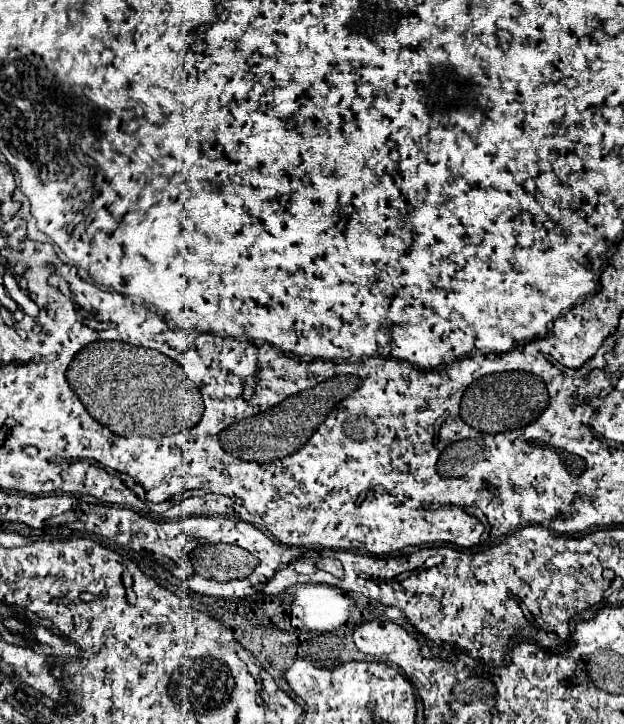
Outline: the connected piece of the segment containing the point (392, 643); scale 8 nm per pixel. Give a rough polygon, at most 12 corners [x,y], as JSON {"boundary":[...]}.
{"boundary":[[392,621],[354,631],[356,647],[408,675],[422,663],[416,635]]}

